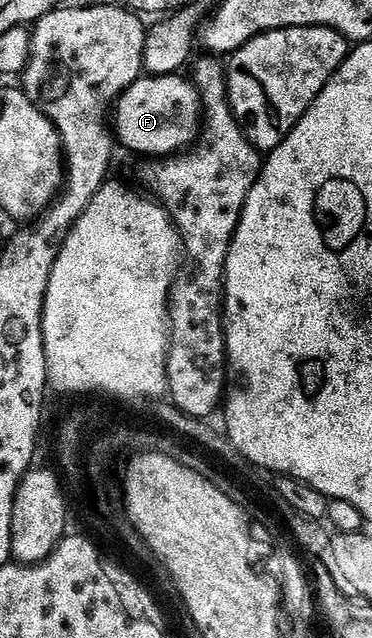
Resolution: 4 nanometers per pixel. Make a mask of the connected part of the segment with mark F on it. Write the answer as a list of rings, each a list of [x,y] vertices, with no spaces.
[[[146,75],[137,79],[119,97],[112,111],[112,130],[117,142],[142,157],[177,155],[182,147],[182,111],[199,112],[202,98],[189,78],[176,75]]]

